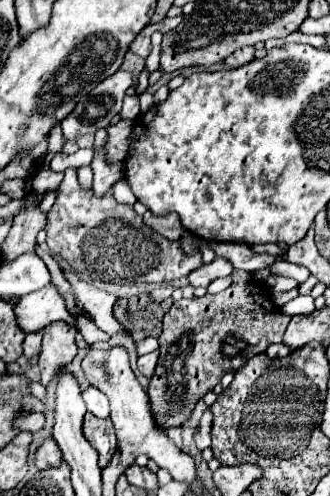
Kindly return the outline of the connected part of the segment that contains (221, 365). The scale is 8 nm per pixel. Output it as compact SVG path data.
M233 271L233 281L229 289L217 295L207 293L201 299L175 301L163 317L163 333L159 337L161 355L147 387L151 415L155 415L155 423L163 431L183 425L191 417L195 403L209 393L227 371L237 371L271 343L281 343L283 339L291 317L277 313L269 291L255 283L253 273Z

